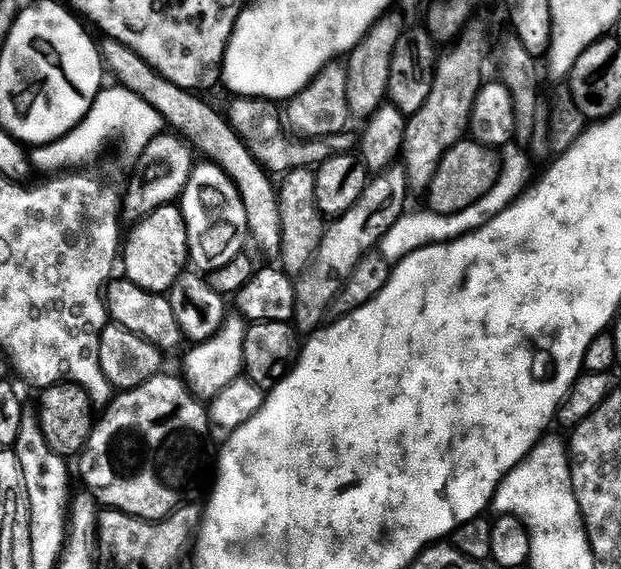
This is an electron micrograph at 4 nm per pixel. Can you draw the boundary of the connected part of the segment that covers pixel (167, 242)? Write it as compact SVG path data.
M178 205L162 206L141 222L134 223L131 235L126 235L121 266L127 269L125 278L154 295L170 291L189 262L187 253L187 225Z

